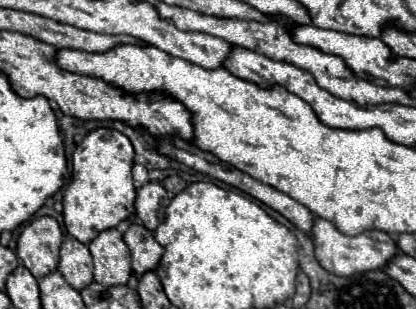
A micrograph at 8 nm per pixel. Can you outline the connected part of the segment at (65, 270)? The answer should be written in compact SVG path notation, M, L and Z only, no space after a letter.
M67 238L61 246L61 260L57 270L75 290L89 286L93 282L93 260L89 248L75 238Z

